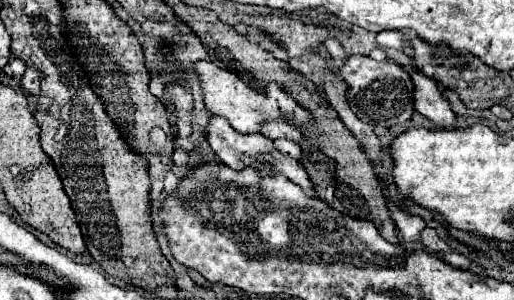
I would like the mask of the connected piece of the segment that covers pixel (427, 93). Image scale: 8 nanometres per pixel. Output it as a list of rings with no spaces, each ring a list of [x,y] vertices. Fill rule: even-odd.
[[[410,71],[410,79],[414,83],[414,109],[440,127],[456,127],[450,103],[442,97],[436,81],[418,71]]]

